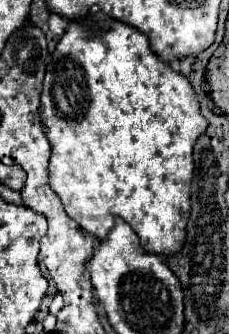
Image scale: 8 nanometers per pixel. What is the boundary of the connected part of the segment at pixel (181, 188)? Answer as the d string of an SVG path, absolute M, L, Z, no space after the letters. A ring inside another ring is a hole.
M69 22L67 32L61 36L55 52L53 62L47 66L45 82L43 82L43 94L41 94L41 122L43 130L51 142L51 162L49 162L49 176L51 176L51 188L59 194L67 214L89 234L103 240L107 238L109 230L115 224L115 216L121 216L125 222L133 226L137 236L141 238L141 246L147 254L163 254L171 256L177 254L187 236L187 222L191 214L191 180L193 180L193 146L197 138L207 130L209 122L199 112L199 102L193 86L183 74L177 74L167 62L163 62L147 42L147 36L143 36L135 28L127 28L121 22L113 22L111 30L107 32L91 32L85 30L83 22Z

